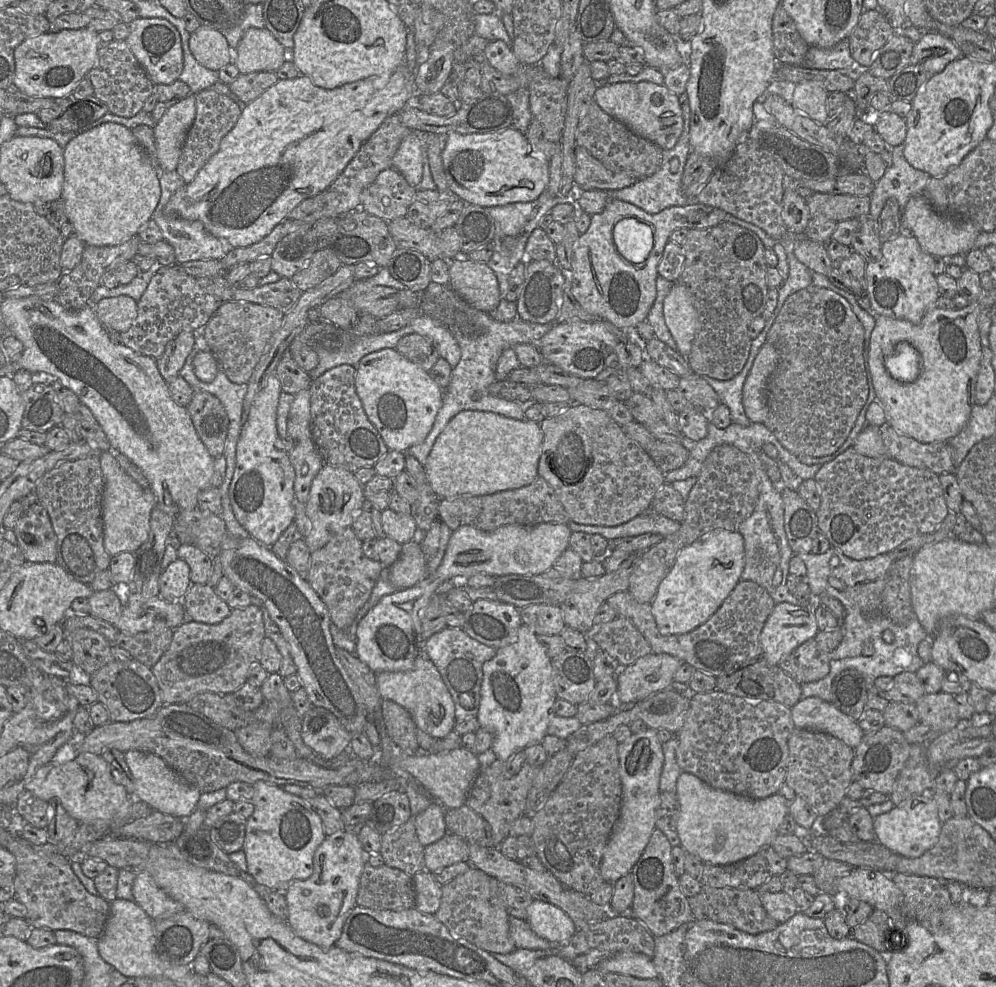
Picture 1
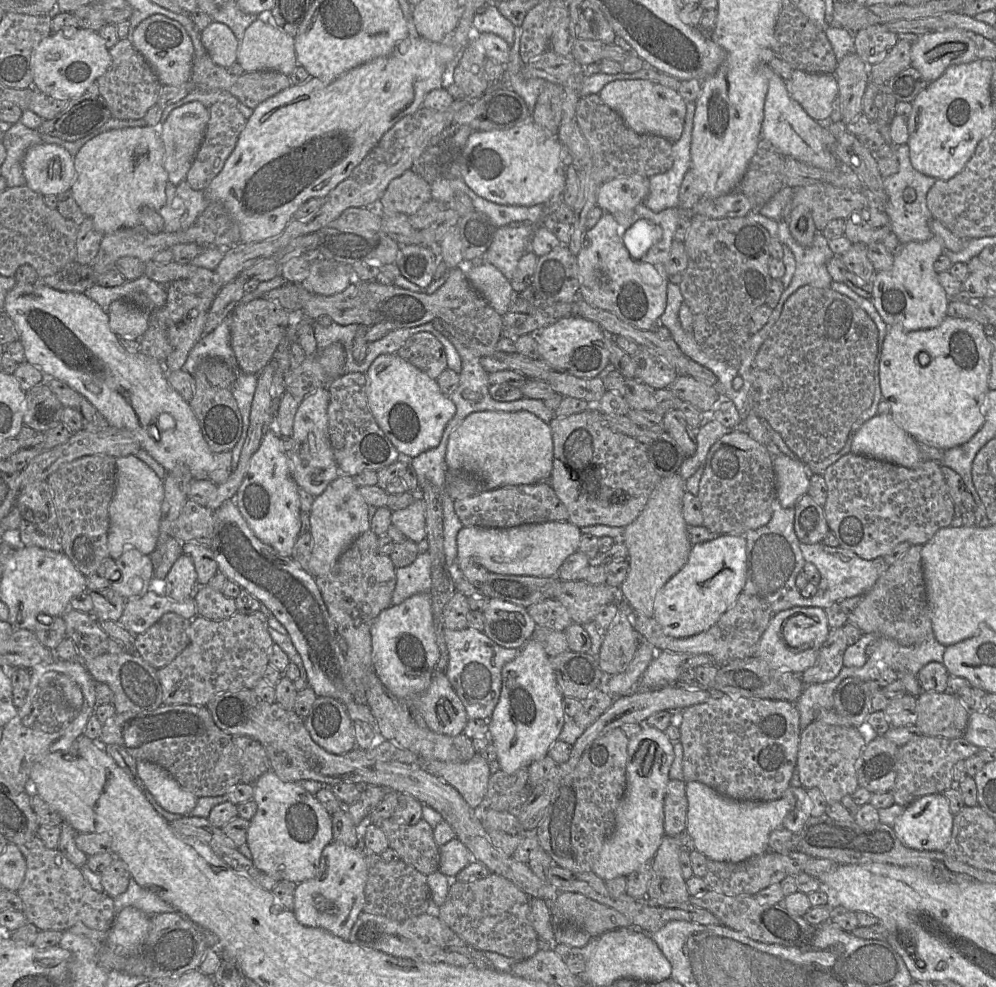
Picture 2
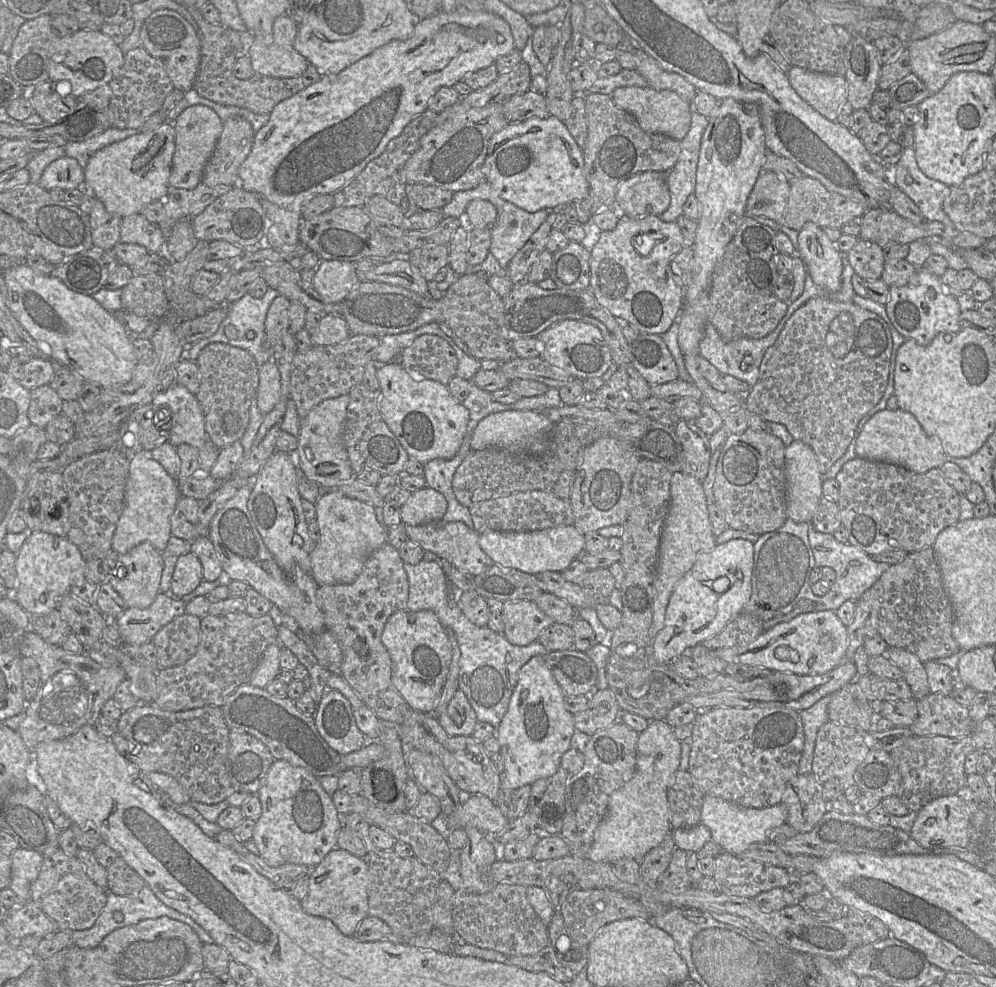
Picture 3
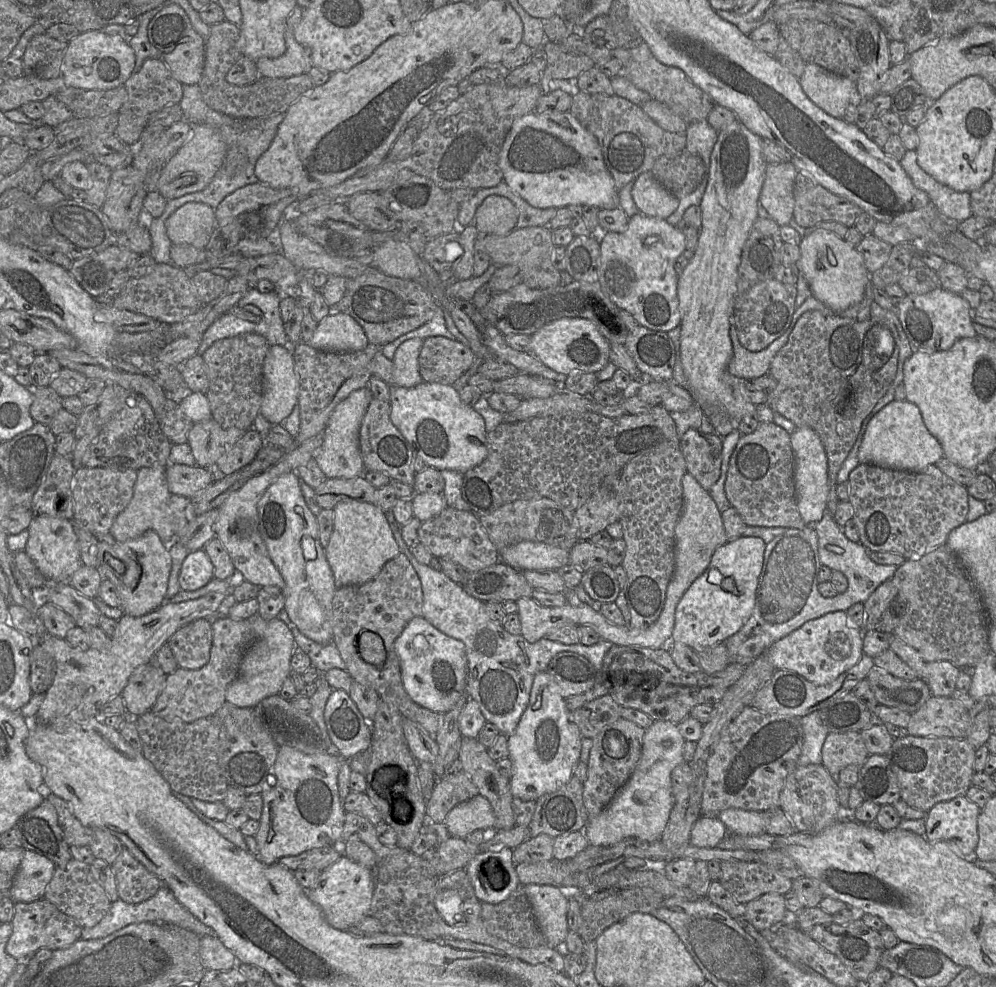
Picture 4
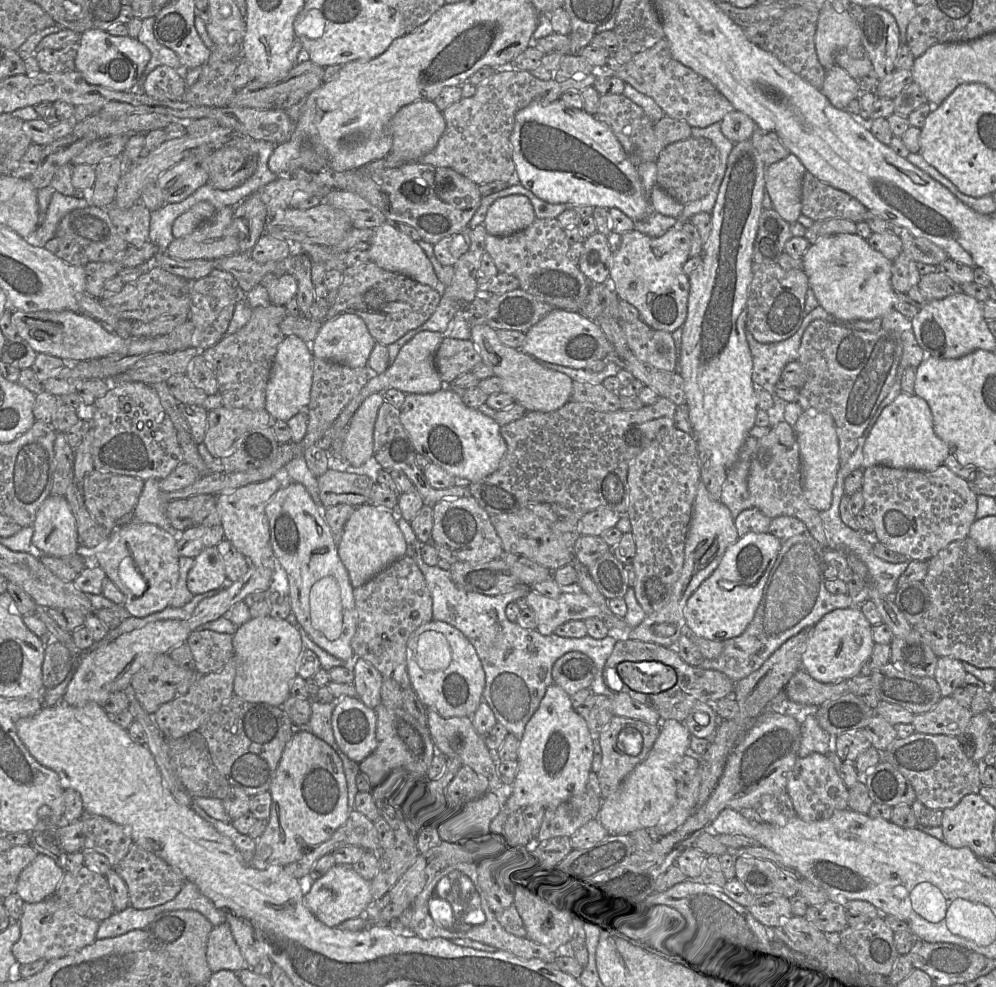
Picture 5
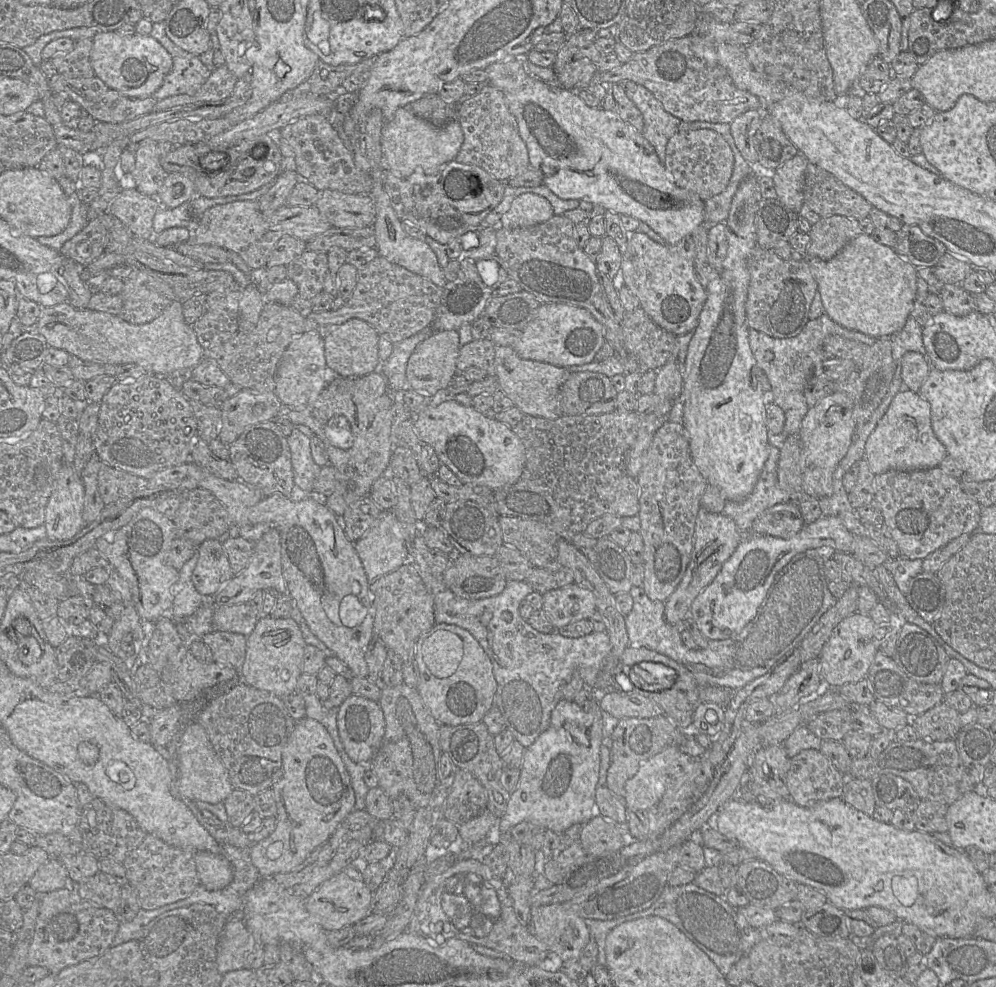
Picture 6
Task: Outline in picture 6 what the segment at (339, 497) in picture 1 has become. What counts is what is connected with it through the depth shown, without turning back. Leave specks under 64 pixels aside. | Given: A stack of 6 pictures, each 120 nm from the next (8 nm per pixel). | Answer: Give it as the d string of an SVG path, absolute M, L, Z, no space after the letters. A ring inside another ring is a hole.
M382 511L380 513L373 526L355 542L355 549L363 563L370 583L395 571L409 561L409 552L398 521L392 511Z

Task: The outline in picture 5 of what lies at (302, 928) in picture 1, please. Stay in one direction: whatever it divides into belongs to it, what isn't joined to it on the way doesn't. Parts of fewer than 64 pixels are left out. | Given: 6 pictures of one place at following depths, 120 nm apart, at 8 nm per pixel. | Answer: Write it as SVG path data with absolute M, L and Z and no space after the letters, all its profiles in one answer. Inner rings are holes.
M334 865L321 878L306 885L304 903L306 907L325 925L338 927L342 922L365 916L373 902L371 881L362 878L352 865Z

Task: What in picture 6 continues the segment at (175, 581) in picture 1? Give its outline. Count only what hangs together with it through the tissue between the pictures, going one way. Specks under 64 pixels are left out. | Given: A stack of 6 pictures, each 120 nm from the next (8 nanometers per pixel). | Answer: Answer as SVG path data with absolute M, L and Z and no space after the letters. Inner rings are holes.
M205 540L196 550L198 560L191 579L204 597L213 597L233 577L227 554L219 540Z

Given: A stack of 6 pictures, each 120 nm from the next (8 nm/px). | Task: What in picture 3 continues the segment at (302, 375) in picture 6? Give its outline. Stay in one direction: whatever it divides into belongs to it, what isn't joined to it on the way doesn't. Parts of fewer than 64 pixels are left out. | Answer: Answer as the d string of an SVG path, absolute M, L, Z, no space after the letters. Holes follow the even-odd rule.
M269 359L259 368L257 405L263 415L271 412L279 402L281 377L274 360Z

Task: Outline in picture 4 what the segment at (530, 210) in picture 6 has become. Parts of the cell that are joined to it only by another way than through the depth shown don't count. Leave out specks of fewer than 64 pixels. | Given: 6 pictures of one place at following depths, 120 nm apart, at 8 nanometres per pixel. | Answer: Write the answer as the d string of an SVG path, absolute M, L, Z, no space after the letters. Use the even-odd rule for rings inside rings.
M491 195L476 209L472 224L479 235L505 236L516 228L517 220L518 211L511 200Z

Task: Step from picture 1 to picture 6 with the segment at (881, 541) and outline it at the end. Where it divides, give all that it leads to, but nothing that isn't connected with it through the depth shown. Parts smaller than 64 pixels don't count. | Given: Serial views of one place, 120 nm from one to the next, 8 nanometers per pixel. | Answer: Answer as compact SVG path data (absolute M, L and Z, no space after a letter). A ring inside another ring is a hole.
M939 466L929 470L889 470L876 474L874 477L874 498L880 505L884 525L898 544L902 556L908 559L923 560L961 535L973 534L979 526L980 504L964 492L959 479L946 474Z

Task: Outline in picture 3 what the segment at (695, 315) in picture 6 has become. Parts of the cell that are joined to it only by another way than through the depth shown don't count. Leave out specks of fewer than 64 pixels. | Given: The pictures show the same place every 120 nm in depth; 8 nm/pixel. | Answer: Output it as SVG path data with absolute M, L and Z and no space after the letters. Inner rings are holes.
M618 211L619 221L612 230L601 231L598 241L590 250L590 286L596 300L616 318L628 322L639 332L649 334L665 333L677 319L683 303L684 289L679 279L670 268L673 257L683 247L683 234L677 222L665 222L658 215L646 215L638 218L631 218ZM637 236L644 236L637 240L640 250L646 254L640 254L634 240ZM646 237L651 238L647 243Z

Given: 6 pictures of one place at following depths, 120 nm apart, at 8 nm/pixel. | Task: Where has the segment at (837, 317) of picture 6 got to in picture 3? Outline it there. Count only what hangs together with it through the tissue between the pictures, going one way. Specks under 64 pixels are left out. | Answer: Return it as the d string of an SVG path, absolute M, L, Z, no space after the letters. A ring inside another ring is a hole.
M806 222L798 232L796 253L805 263L813 282L830 292L839 291L844 255L815 223Z

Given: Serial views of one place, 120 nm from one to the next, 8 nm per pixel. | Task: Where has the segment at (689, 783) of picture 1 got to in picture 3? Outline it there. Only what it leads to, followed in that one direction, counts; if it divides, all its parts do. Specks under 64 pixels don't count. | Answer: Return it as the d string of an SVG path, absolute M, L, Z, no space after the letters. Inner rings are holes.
M704 795L702 799L701 820L711 833L711 841L719 845L724 852L738 855L754 843L767 841L771 829L787 820L787 810L781 803L761 808L746 808L730 803L720 797Z

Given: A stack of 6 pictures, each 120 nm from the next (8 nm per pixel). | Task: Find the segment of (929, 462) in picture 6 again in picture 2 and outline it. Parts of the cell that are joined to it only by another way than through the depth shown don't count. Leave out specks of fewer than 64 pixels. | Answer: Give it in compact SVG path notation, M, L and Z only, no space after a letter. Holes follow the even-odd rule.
M876 414L866 421L854 436L851 452L854 455L870 457L905 468L915 468L920 463L929 461L923 460L920 445L895 424L890 414Z

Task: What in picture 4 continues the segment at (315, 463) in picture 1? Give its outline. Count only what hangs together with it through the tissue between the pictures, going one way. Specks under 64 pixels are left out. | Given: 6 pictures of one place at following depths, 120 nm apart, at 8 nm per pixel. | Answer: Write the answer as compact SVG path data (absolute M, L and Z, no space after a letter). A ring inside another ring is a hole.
M367 386L360 388L342 400L331 413L323 431L321 454L315 458L326 478L350 479L365 473L359 446L359 432L363 417L373 398Z

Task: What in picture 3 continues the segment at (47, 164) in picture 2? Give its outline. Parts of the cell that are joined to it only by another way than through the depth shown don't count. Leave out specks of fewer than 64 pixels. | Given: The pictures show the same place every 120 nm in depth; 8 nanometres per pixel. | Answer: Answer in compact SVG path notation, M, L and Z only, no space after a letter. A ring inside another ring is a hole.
M63 156L51 162L43 171L38 185L45 190L82 188L84 168L74 158Z

